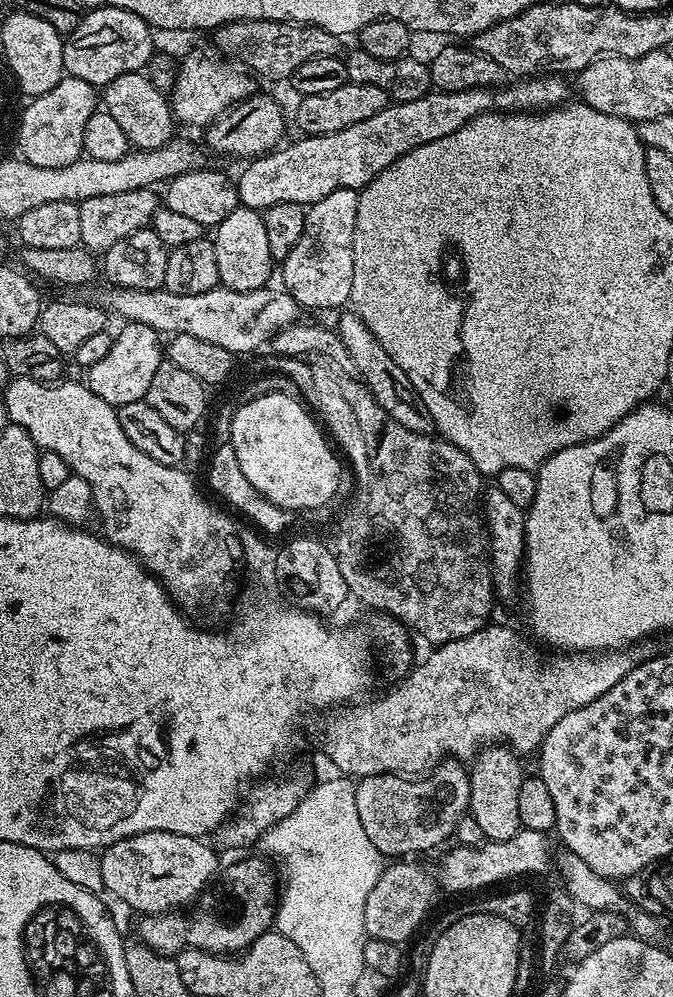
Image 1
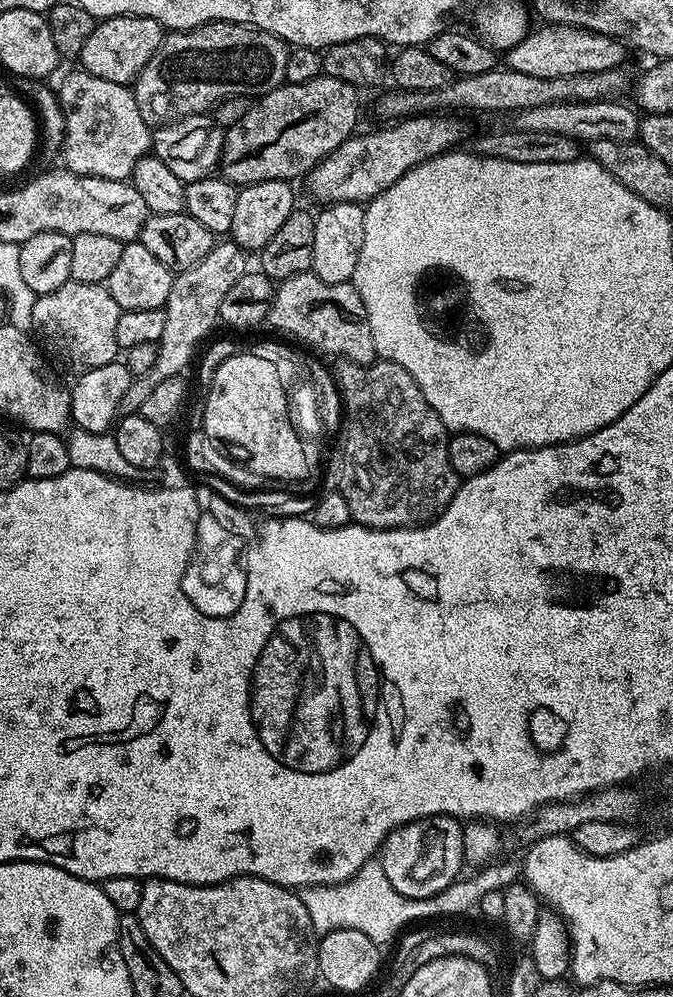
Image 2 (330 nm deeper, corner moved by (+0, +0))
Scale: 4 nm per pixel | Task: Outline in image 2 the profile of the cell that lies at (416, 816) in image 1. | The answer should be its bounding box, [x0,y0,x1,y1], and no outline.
[378,816,465,898]

